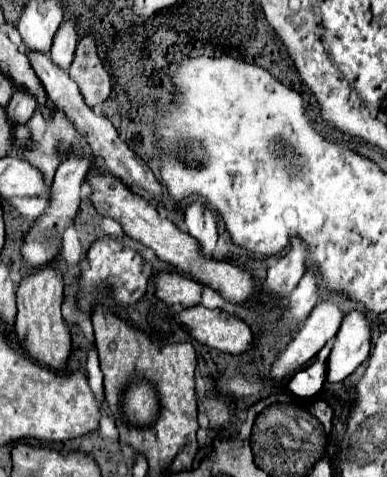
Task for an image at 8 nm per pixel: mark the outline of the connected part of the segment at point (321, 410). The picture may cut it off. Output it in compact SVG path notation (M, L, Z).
M319 399L313 403L313 415L317 415L317 419L325 425L325 429L331 429L331 421L333 421L333 409L329 407L327 401Z

